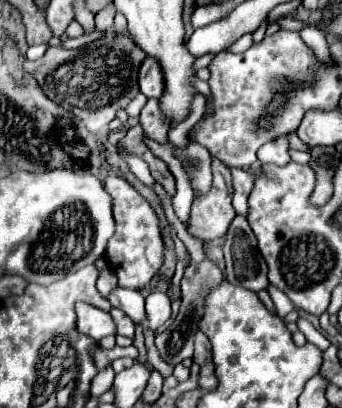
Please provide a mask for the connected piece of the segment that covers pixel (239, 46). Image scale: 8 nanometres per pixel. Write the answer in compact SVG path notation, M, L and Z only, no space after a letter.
M248 33L246 35L243 35L237 41L235 41L228 48L228 50L233 53L242 53L242 52L246 51L248 48L250 48L252 44L253 44L252 33Z

